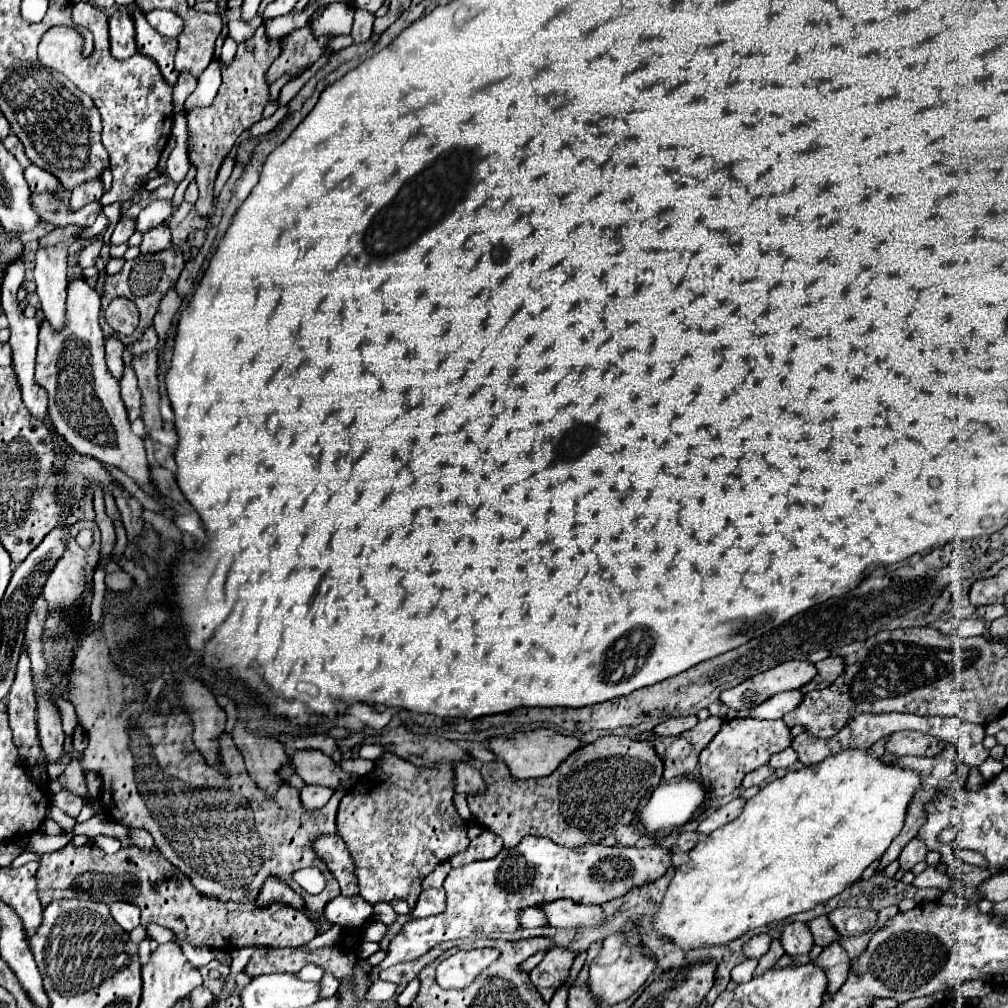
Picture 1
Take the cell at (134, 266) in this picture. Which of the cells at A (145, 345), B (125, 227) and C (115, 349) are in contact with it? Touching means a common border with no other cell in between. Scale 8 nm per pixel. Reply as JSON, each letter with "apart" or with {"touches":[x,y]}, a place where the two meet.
{"A":{"touches":[140,337]},"B":"apart","C":{"touches":[117,337]}}

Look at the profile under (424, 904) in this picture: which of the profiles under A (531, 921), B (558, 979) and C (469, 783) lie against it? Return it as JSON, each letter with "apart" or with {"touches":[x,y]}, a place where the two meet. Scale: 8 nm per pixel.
{"A":"apart","B":"apart","C":"apart"}

